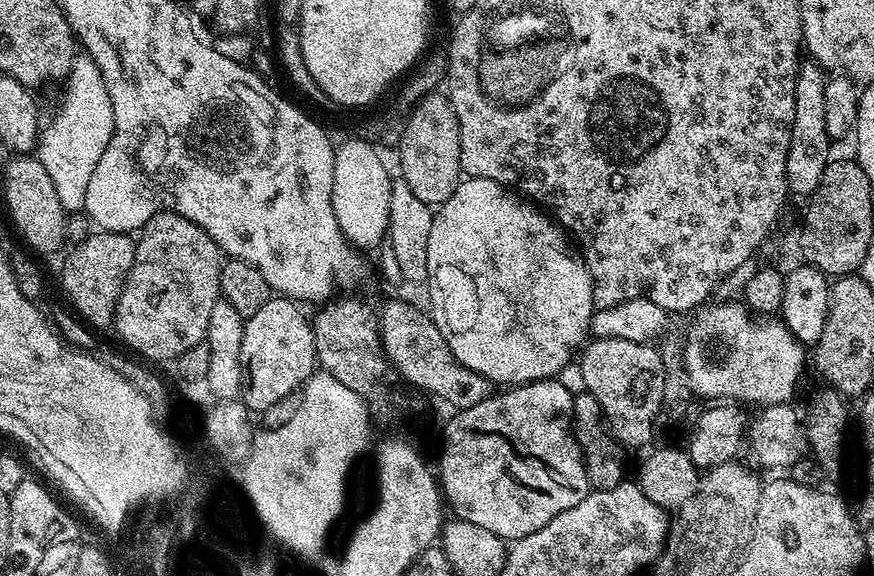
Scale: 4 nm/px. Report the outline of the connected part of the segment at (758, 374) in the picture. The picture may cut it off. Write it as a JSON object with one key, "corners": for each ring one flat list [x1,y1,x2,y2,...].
{"corners":[[737,300,705,303,691,317,692,325,684,340,688,384,697,397,709,396,712,402,727,398,748,406,787,404,793,399,796,383,804,372,805,345,784,325,783,319,757,314,747,303]]}

